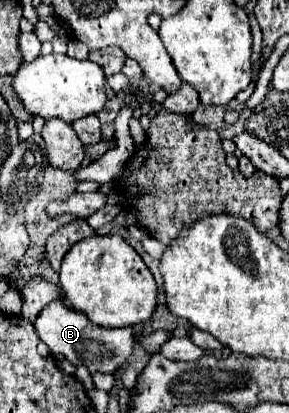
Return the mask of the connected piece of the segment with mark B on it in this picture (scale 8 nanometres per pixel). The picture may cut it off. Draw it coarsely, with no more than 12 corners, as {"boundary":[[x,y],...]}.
{"boundary":[[49,303],[35,329],[53,355],[115,373],[133,359],[135,331],[93,325]]}

